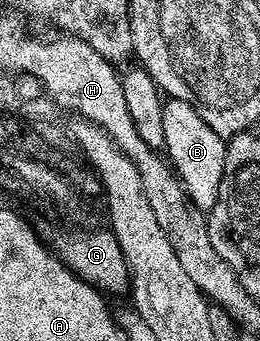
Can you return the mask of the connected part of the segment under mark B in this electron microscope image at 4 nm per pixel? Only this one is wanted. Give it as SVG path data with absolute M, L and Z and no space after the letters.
M169 98L162 105L161 123L165 141L164 153L185 188L186 198L202 212L215 208L215 200L219 196L219 180L223 178L225 167L226 139L216 134L205 123L203 116L199 116L196 106L178 98Z

